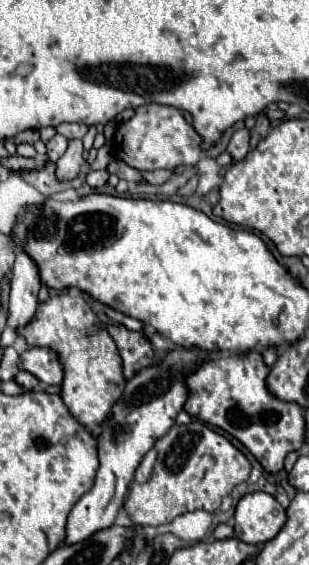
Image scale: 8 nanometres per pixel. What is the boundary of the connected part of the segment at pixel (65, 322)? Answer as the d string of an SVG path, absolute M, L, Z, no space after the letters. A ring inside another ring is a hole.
M59 294L39 304L35 320L29 322L19 334L29 346L51 348L59 354L65 368L65 380L61 384L61 398L73 418L77 418L85 428L97 436L101 432L99 424L109 416L113 402L121 396L125 378L121 374L121 358L117 354L115 342L103 330L101 320L93 314L89 304L81 294Z

